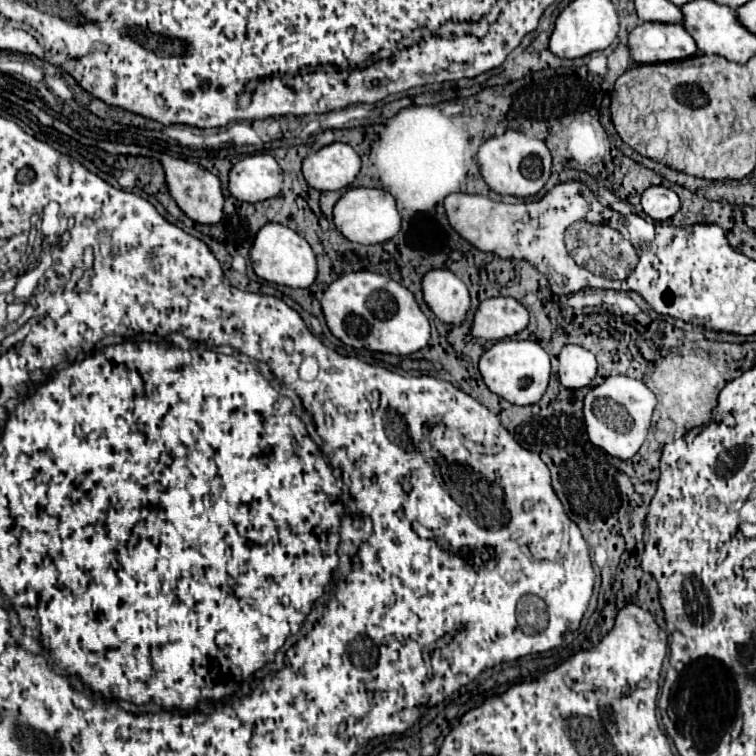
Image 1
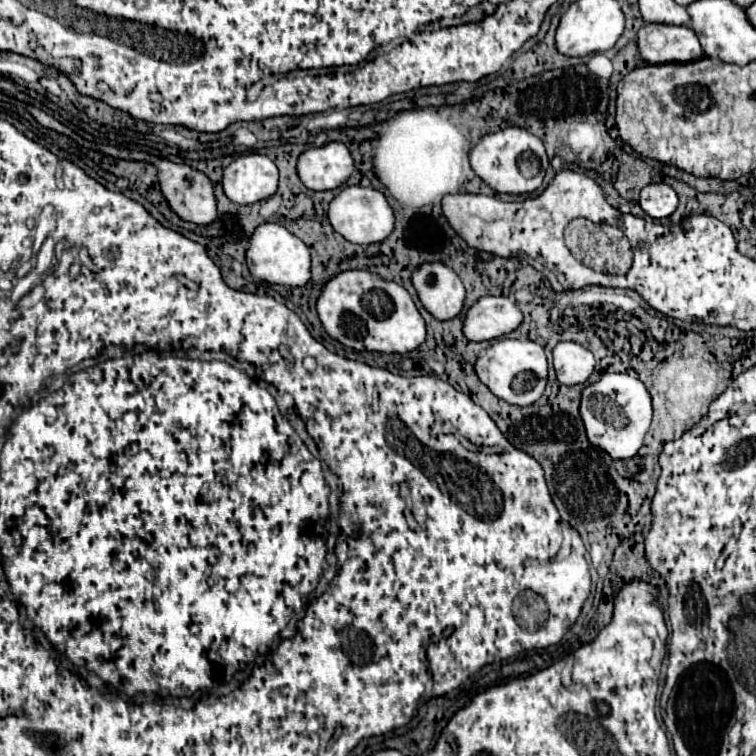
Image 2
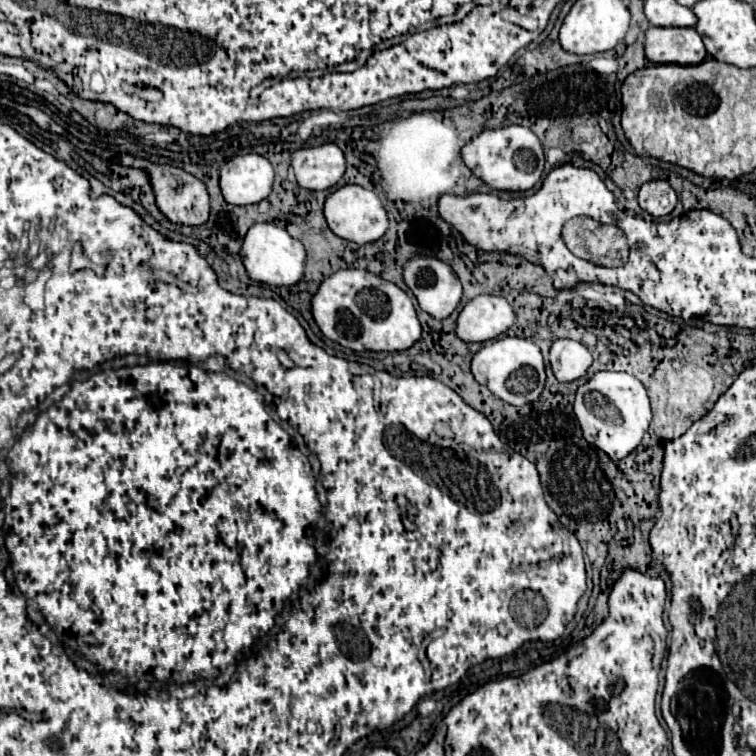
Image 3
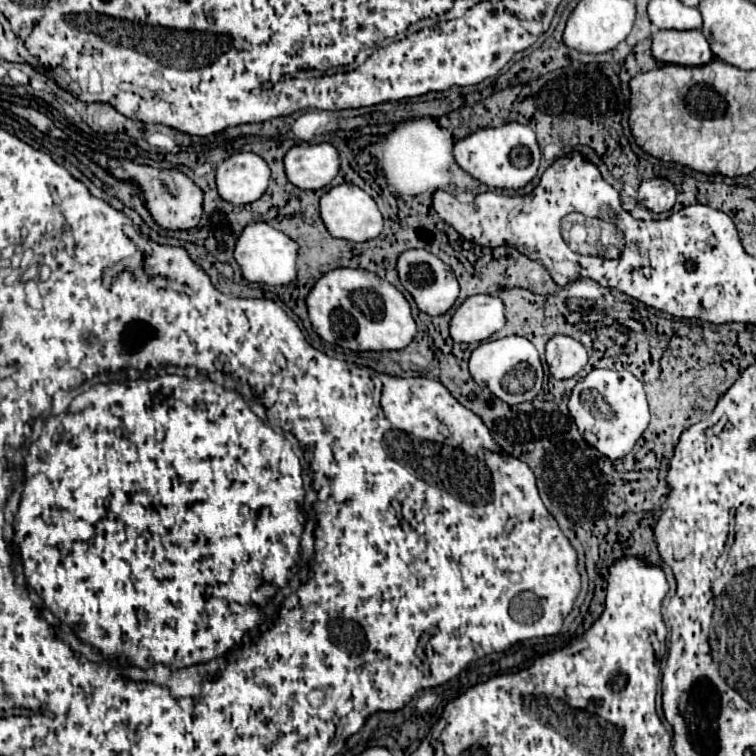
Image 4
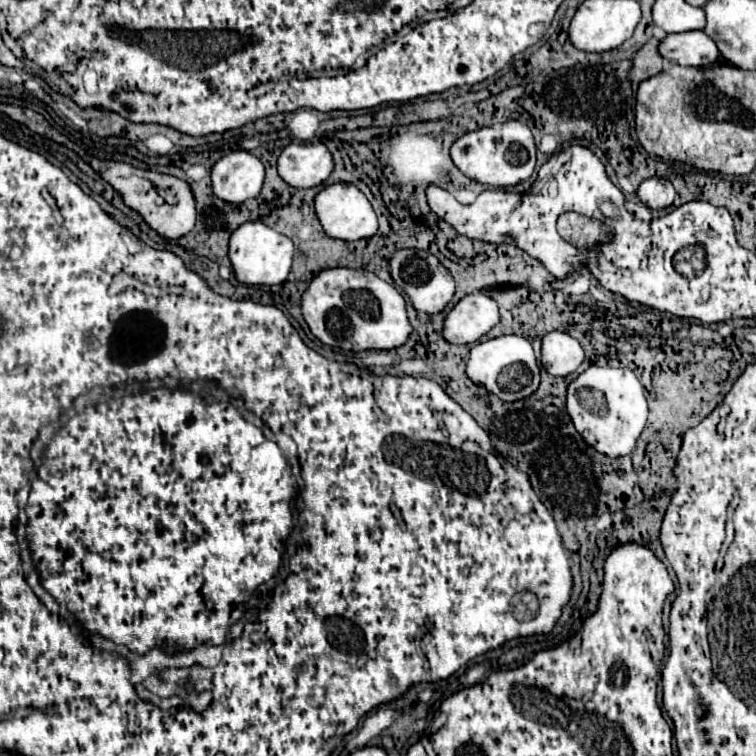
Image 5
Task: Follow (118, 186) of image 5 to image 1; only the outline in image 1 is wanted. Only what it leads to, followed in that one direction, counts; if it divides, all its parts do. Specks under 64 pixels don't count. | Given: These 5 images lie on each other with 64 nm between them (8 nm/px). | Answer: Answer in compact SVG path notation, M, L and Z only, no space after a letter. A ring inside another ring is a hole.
M156 154L156 159L162 162L162 168L166 172L166 188L170 192L170 196L174 198L174 202L178 204L178 208L194 222L198 224L216 224L222 218L222 204L224 204L224 196L220 192L220 180L206 172L202 166L186 162L186 160L178 160L177 157L169 154Z

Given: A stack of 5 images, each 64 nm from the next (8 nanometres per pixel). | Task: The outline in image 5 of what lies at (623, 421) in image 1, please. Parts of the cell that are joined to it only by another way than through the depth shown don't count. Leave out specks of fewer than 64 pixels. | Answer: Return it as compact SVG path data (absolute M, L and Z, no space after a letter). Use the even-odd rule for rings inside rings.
M590 364L586 372L570 382L566 410L584 442L610 458L626 456L634 450L648 416L644 388L634 372L630 368L602 368L596 364Z

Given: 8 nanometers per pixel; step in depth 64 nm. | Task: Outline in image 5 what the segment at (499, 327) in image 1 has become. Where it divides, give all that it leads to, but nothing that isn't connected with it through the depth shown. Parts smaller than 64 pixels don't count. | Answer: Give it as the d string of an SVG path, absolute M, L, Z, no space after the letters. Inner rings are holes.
M468 294L444 320L442 336L450 344L472 344L498 324L498 304L486 294Z

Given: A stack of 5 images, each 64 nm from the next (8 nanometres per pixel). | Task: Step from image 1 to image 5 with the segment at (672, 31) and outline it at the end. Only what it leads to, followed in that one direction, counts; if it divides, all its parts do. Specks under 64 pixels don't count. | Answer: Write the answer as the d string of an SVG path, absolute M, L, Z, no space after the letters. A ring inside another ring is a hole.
M702 30L670 34L660 42L660 54L682 66L706 68L722 60L716 42Z

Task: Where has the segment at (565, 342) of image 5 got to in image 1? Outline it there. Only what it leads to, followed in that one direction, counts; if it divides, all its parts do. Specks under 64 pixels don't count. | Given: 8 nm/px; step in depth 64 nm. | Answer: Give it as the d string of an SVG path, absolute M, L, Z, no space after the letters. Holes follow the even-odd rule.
M566 344L562 346L558 354L558 378L566 388L582 388L588 386L594 376L598 362L592 352L584 350L582 346L576 344Z

